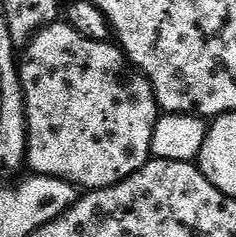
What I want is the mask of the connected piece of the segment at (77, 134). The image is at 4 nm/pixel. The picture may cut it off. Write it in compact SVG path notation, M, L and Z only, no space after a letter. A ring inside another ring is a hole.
M56 23L43 29L31 41L31 46L25 51L25 60L21 65L21 76L27 104L27 163L32 174L40 177L55 177L57 180L67 181L80 190L90 191L121 183L129 175L136 173L142 165L152 160L151 144L154 141L155 125L161 116L159 100L156 99L153 87L147 82L146 77L138 71L133 71L127 60L127 54L119 48L118 44L85 39L85 35L78 33L70 23Z

